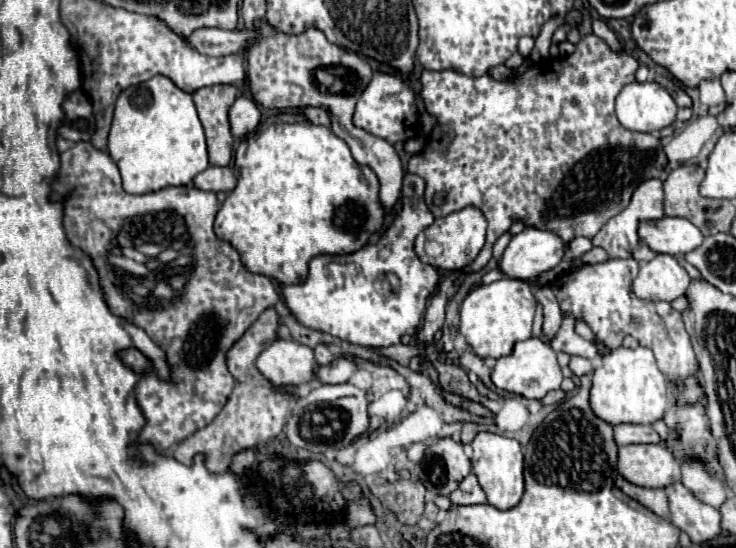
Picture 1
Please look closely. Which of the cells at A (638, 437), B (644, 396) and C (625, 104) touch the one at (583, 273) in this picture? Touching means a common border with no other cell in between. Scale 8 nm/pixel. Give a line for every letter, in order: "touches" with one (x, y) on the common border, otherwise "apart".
A: apart
B: touches (656, 362)
C: apart

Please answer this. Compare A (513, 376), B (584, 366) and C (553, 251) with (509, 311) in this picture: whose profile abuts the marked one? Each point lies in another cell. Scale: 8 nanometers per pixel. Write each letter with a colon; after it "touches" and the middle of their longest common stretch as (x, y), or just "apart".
A: touches (512, 346)
B: apart
C: touches (521, 279)

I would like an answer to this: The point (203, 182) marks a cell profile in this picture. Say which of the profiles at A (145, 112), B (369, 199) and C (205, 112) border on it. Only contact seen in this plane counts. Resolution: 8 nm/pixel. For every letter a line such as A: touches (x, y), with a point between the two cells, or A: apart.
A: touches (199, 173)
B: touches (236, 178)
C: touches (220, 166)

